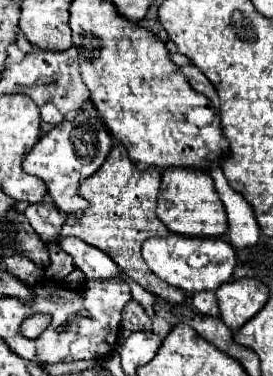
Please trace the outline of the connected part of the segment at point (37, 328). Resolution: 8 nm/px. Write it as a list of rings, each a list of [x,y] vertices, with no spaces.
[[[36,313],[23,321],[21,333],[29,339],[35,339],[47,328],[50,322],[50,315]]]

